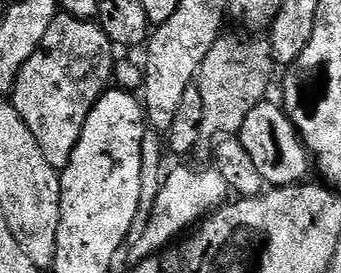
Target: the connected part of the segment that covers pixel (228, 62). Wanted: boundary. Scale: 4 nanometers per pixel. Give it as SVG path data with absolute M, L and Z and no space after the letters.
M223 33L211 45L203 65L197 72L195 85L200 88L203 97L202 136L217 135L227 137L240 132L247 113L255 109L266 98L269 82L273 79L273 46L268 38L257 35L229 35Z

